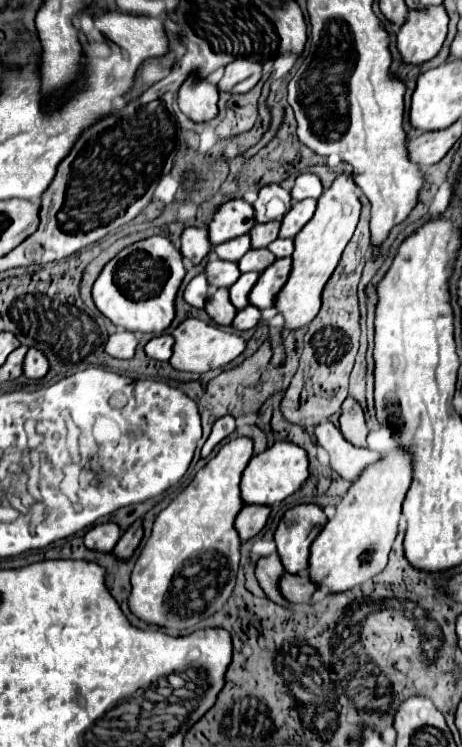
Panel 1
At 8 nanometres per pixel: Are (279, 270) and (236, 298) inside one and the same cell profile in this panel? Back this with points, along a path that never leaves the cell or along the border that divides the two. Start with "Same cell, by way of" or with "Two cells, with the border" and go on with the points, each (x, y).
Two cells, with the border (249, 305), (248, 294), (256, 285), (256, 282), (260, 277), (260, 273)

